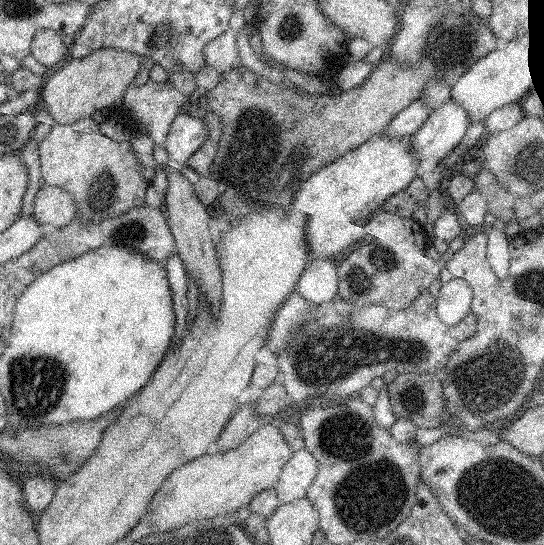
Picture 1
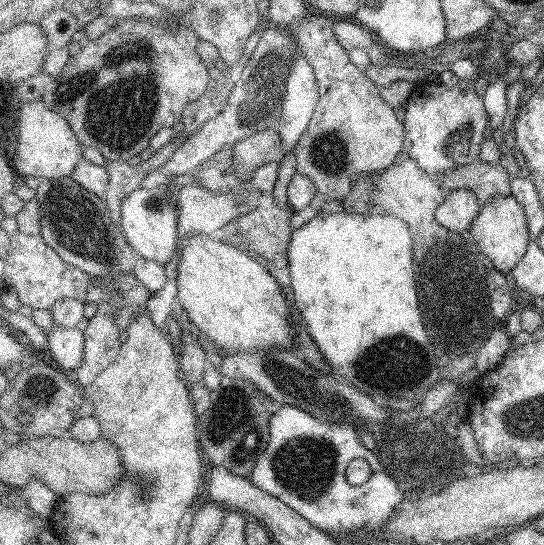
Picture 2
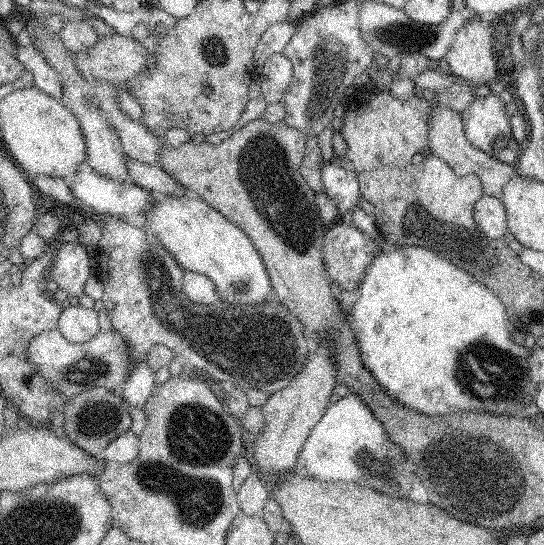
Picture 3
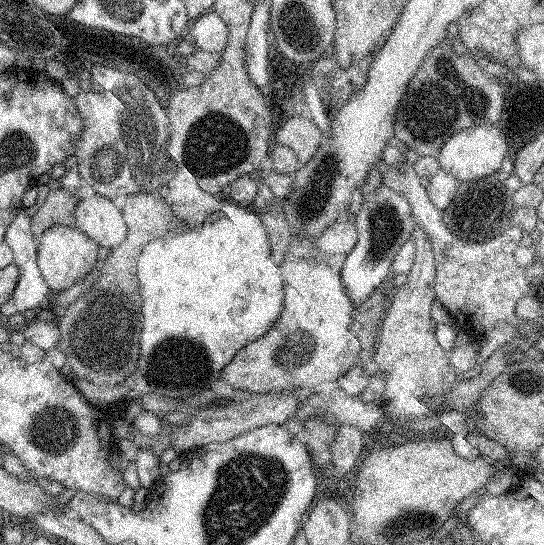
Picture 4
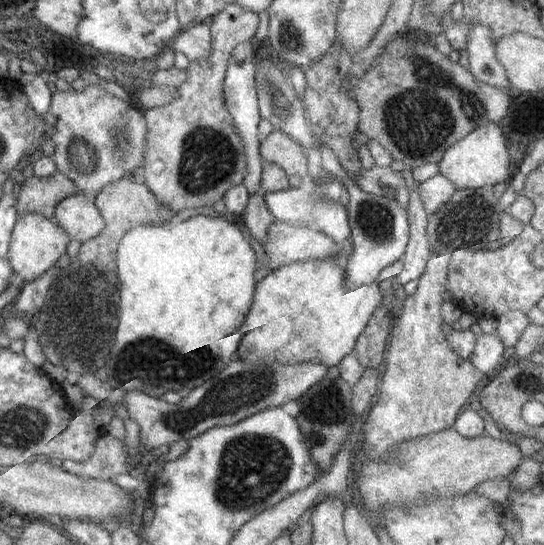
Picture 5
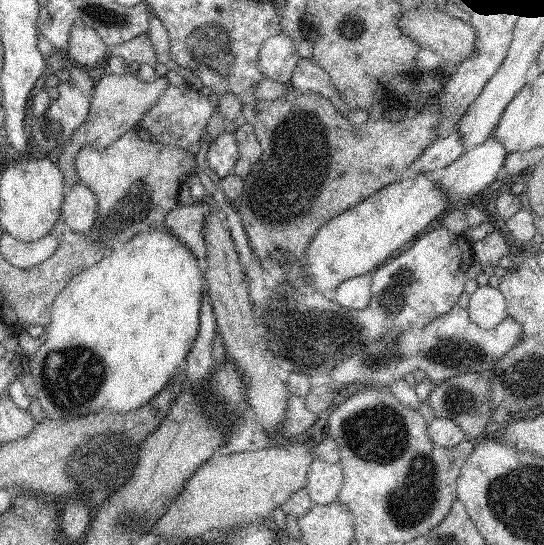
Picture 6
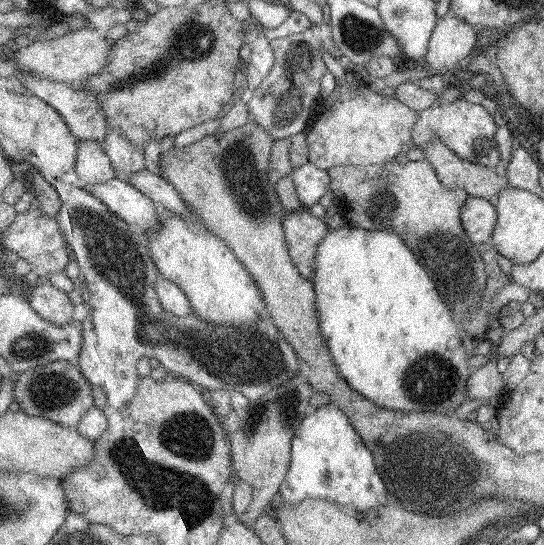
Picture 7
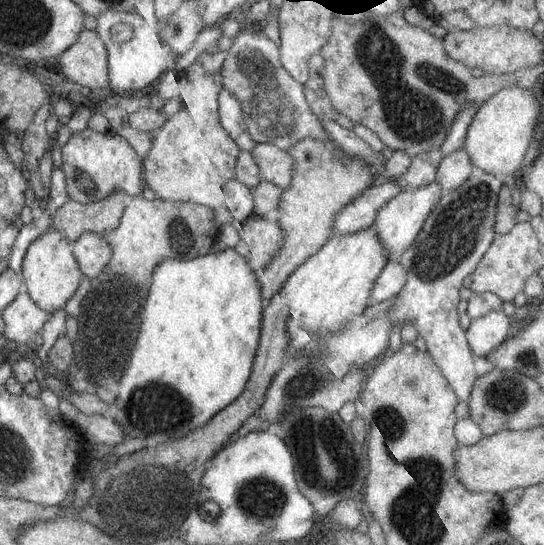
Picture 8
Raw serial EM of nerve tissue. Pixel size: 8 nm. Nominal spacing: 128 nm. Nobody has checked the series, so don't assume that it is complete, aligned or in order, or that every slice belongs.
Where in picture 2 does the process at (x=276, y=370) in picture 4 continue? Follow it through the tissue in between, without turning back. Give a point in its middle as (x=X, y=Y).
(x=231, y=298)

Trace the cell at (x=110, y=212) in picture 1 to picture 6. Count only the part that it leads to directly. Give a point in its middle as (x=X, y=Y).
(x=136, y=185)

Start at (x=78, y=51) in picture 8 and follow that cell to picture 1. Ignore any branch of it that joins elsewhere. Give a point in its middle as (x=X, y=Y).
(x=48, y=48)

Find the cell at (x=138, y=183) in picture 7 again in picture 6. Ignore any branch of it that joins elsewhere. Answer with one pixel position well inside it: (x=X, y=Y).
(x=445, y=152)

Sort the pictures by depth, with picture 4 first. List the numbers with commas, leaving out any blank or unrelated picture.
4, 5, 2, 8, 7, 3, 6, 1

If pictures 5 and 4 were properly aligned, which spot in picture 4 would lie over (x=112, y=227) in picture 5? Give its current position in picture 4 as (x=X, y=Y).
(x=132, y=230)

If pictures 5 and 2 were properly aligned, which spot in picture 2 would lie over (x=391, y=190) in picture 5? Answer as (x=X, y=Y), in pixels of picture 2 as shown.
(x=140, y=185)

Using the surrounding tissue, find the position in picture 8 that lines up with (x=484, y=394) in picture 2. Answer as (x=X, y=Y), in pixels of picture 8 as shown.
(x=84, y=441)

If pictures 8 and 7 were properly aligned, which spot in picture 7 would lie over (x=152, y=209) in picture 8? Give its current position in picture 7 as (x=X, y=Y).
(x=401, y=178)

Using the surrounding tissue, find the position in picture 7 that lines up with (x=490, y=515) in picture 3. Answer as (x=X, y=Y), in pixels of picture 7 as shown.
(x=449, y=506)

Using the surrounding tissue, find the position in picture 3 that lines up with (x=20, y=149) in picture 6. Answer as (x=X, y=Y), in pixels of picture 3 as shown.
(x=542, y=164)

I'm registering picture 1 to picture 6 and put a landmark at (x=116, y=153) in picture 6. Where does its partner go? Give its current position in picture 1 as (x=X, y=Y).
(x=86, y=152)

